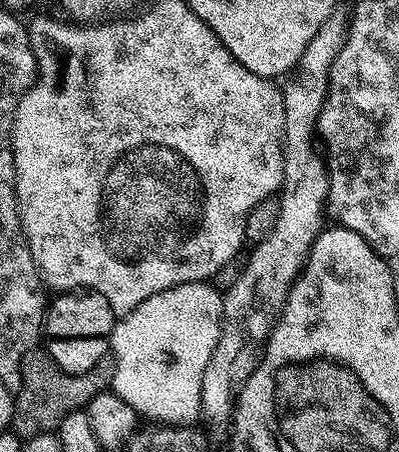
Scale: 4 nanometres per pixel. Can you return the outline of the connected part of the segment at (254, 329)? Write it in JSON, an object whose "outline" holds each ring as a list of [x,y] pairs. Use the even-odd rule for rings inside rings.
{"outline":[[[332,18],[324,22],[308,44],[308,50],[300,58],[298,67],[294,69],[289,77],[290,85],[285,85],[282,97],[284,98],[284,138],[282,139],[282,186],[278,201],[280,202],[280,218],[276,218],[276,226],[272,234],[264,238],[264,242],[253,245],[249,250],[250,258],[241,265],[242,273],[230,289],[224,292],[222,297],[222,333],[216,342],[216,350],[212,350],[212,358],[208,359],[208,366],[204,370],[202,388],[202,412],[210,415],[214,420],[231,419],[234,411],[236,390],[242,387],[242,383],[254,372],[266,343],[266,337],[274,326],[274,321],[282,305],[286,303],[286,295],[290,287],[298,279],[298,273],[305,266],[310,257],[310,248],[314,240],[324,227],[324,211],[326,208],[326,195],[330,189],[330,179],[326,174],[323,159],[314,153],[316,148],[316,131],[320,110],[326,101],[326,87],[330,81],[330,66],[336,54],[340,52],[346,41],[346,29],[348,27],[345,19]]]}

